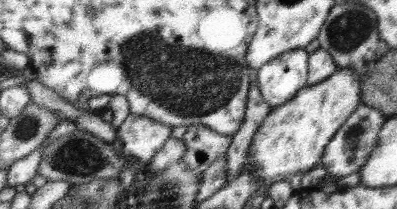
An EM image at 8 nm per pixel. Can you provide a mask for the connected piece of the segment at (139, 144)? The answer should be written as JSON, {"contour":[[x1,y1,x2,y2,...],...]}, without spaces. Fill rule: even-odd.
{"contour":[[130,114,119,127,119,139,128,155,140,159,144,165,156,158,170,140,173,128,150,116]]}

